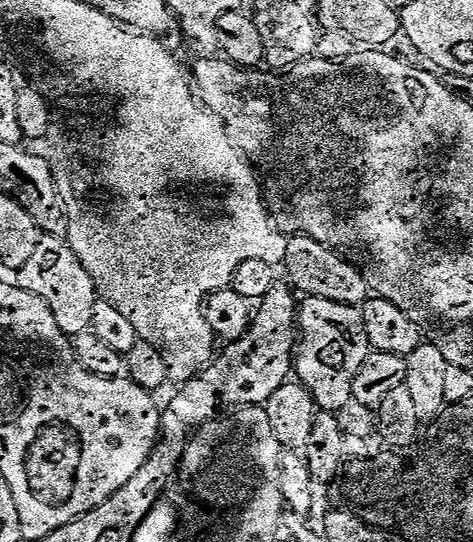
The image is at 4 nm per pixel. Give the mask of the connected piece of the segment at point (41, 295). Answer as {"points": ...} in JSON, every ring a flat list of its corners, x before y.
{"points":[[59,241,41,242,38,255,22,272,22,278,23,290,48,308,69,339,78,340,93,330,92,322,98,302,96,286,90,273,86,273,86,265,82,265,79,255,71,246]]}

